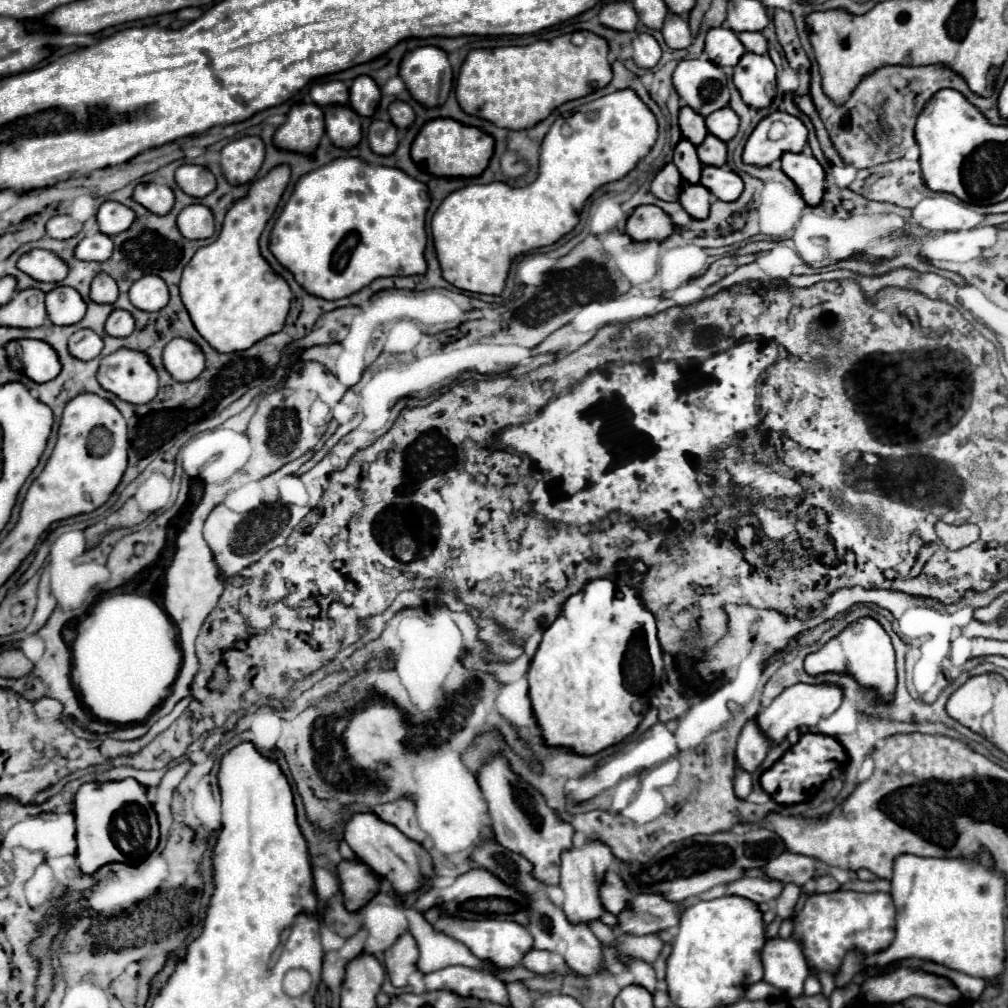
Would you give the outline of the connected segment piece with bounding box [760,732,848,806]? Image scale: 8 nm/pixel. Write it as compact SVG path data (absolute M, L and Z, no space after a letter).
M802 734L798 744L794 744L770 770L766 770L760 776L762 788L778 802L784 806L808 802L810 798L816 796L820 786L830 780L832 770L842 768L848 762L848 756L842 748L842 744L826 734Z

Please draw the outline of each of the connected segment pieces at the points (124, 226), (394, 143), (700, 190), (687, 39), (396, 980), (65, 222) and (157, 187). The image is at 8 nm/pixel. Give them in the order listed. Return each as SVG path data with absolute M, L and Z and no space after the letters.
M104 202L98 210L98 228L106 236L118 236L128 230L134 220L134 212L118 202Z
M374 120L368 130L368 142L374 154L390 156L398 148L398 128L392 122Z
M682 184L680 204L692 218L708 218L710 192L702 184Z
M676 14L666 16L662 36L664 36L664 42L674 50L684 50L692 44L692 36L690 36L690 28L688 28L686 18L676 16Z
M406 932L396 940L396 944L390 950L384 952L384 964L386 964L392 986L396 988L406 986L406 978L416 970L416 960L418 960L416 942Z
M54 216L46 224L46 236L56 240L68 240L82 230L82 224L72 220L70 216Z
M138 184L132 198L150 212L156 212L156 216L166 216L174 206L174 192L162 184Z

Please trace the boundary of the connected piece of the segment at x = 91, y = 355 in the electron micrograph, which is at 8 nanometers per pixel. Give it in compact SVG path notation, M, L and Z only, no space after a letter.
M86 328L74 332L68 342L70 356L76 356L78 360L94 360L100 354L102 346L102 338Z

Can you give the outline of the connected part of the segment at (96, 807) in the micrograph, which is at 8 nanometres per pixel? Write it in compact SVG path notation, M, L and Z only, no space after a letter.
M132 778L80 786L74 798L74 816L78 842L76 860L84 874L94 874L98 868L114 862L138 866L158 846L156 812L146 798L146 788Z

